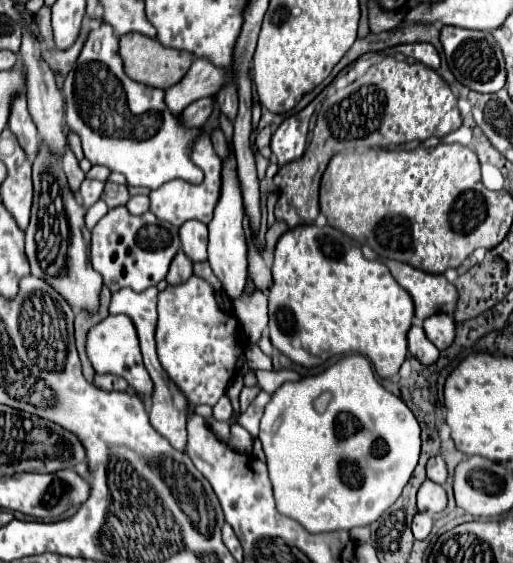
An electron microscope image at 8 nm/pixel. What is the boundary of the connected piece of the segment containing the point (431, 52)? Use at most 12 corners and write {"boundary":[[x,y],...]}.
{"boundary":[[413,43],[413,59],[439,69],[439,55],[431,43]]}

